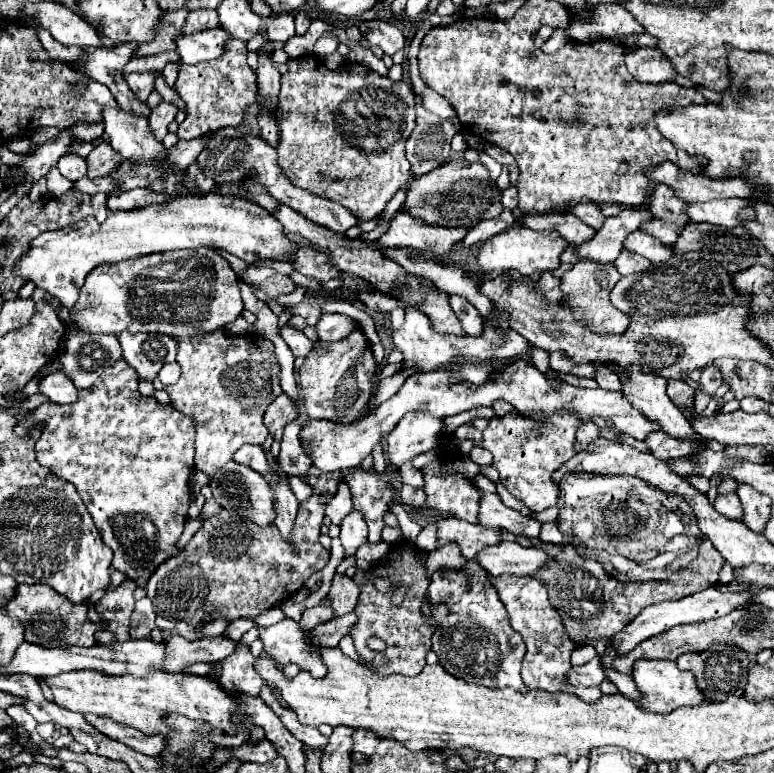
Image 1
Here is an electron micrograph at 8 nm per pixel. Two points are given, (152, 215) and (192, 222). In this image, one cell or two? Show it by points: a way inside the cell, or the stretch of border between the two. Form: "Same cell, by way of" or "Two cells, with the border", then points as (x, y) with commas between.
Same cell, by way of (171, 217)

